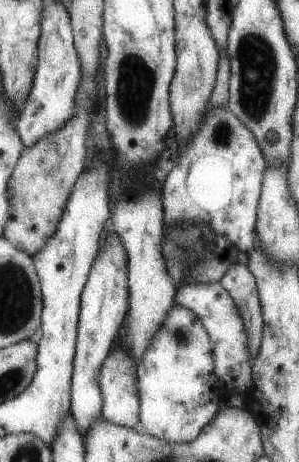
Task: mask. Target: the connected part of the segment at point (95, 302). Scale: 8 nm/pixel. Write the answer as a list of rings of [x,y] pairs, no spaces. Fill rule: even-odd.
[[[108,231],[104,242],[94,256],[84,288],[79,297],[78,325],[70,380],[69,412],[76,422],[78,432],[86,433],[88,426],[100,417],[102,396],[98,388],[100,366],[108,354],[112,342],[123,322],[128,308],[128,284],[126,283],[126,250],[116,232]]]

